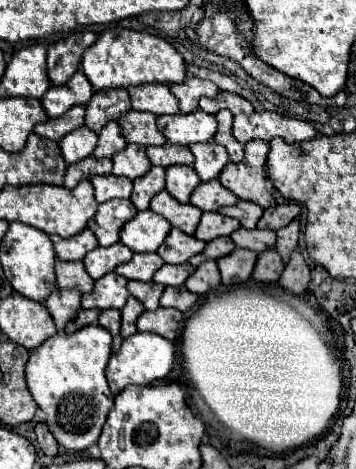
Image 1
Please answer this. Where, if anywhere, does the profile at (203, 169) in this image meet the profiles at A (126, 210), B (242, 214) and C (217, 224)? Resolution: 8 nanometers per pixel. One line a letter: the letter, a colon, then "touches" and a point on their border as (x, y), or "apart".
A: apart
B: apart
C: apart

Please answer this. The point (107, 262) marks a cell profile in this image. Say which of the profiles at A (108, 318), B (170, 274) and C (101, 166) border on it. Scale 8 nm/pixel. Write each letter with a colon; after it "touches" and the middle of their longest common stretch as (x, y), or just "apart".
A: apart
B: apart
C: apart

